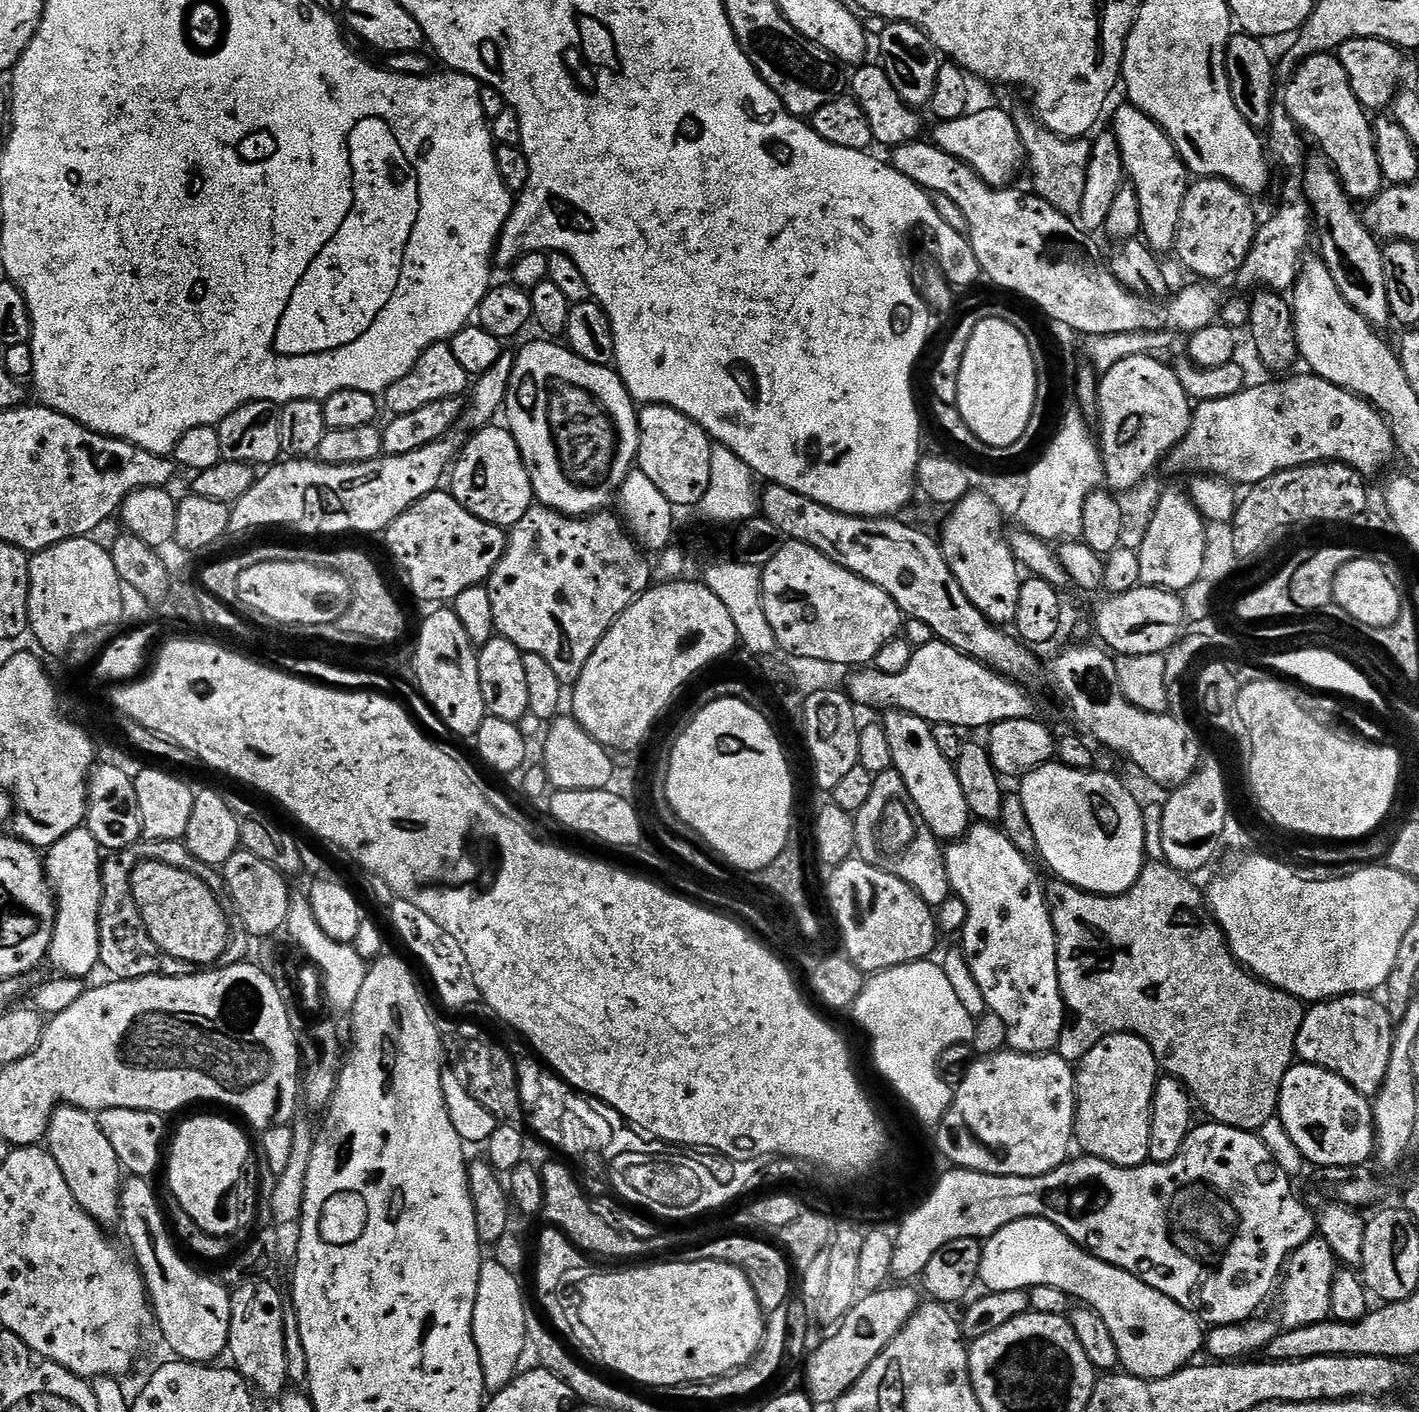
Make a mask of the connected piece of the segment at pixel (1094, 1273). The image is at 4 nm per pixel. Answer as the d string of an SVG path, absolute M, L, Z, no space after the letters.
M1022 1218L1018 1222L1010 1222L1010 1226L1002 1226L1002 1230L983 1241L978 1280L981 1285L985 1284L988 1292L1023 1292L1038 1286L1054 1286L1054 1290L1062 1290L1073 1301L1091 1308L1101 1316L1106 1322L1106 1327L1110 1329L1116 1347L1116 1359L1119 1367L1127 1375L1137 1376L1143 1380L1157 1380L1191 1365L1197 1359L1196 1351L1199 1348L1201 1351L1206 1344L1206 1332L1202 1327L1202 1321L1192 1312L1178 1306L1174 1298L1166 1298L1166 1294L1154 1290L1154 1286L1146 1286L1146 1282L1142 1282L1134 1274L1102 1262L1097 1255L1089 1249L1088 1253L1086 1249L1088 1248L1069 1238L1053 1221Z

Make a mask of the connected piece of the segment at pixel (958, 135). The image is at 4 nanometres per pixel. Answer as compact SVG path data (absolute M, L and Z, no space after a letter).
M998 108L971 111L958 119L937 123L932 136L941 150L971 166L992 187L1011 185L1020 168L1026 162L1021 136L1013 115Z

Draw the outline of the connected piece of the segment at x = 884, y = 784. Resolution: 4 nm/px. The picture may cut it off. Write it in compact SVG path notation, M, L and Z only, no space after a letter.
M894 770L879 773L874 782L874 791L870 794L866 806L862 806L862 810L855 813L856 852L863 854L862 858L870 866L878 866L878 870L886 870L886 874L894 874L894 878L902 878L902 882L906 882L906 886L914 889L932 909L939 909L939 904L946 903L948 896L953 895L953 890L950 886L950 878L946 874L944 848L924 820L913 819L912 841L909 842L905 852L872 852L888 828L888 811L898 807L899 804L906 810L912 808L910 790L906 790L906 782L902 782L902 778Z

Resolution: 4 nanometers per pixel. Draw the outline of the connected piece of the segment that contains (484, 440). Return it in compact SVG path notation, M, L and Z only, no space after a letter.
M489 426L469 435L467 444L456 457L451 469L453 498L470 514L494 526L510 530L534 506L530 474L522 462L518 442L514 442L507 427Z

